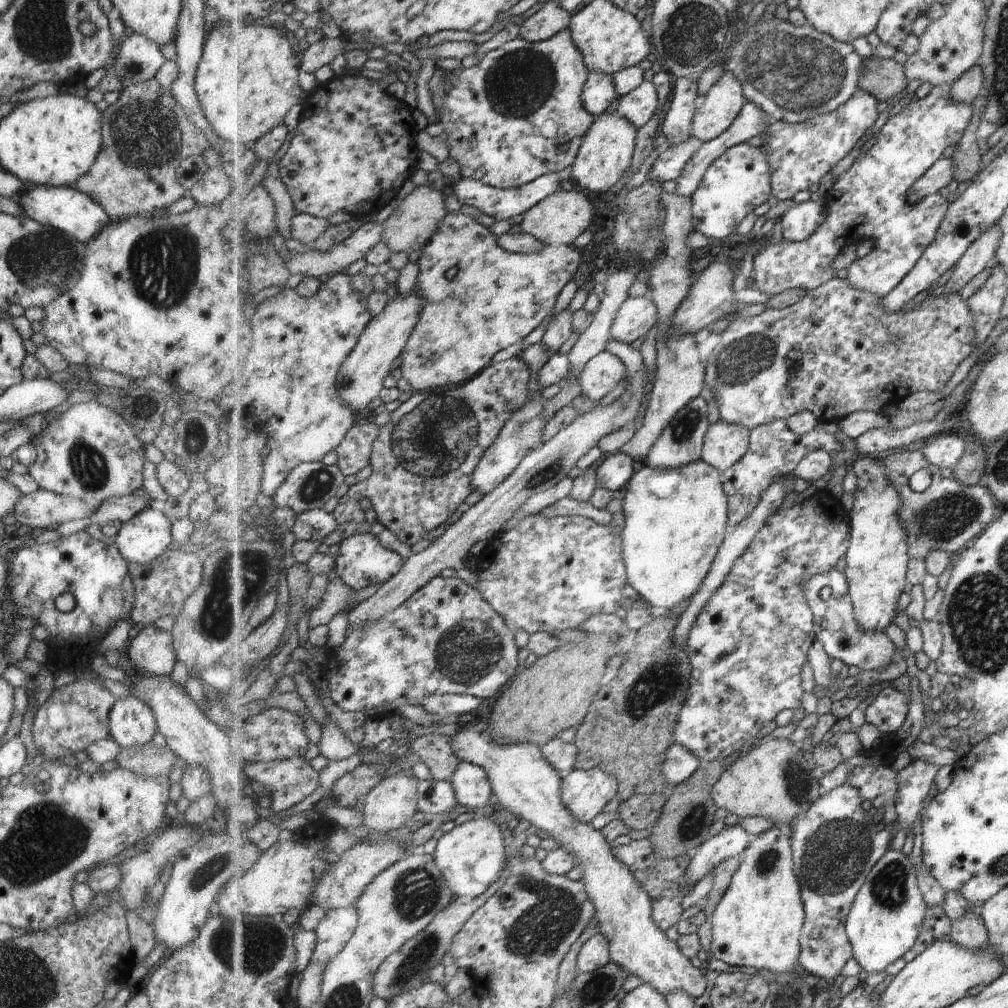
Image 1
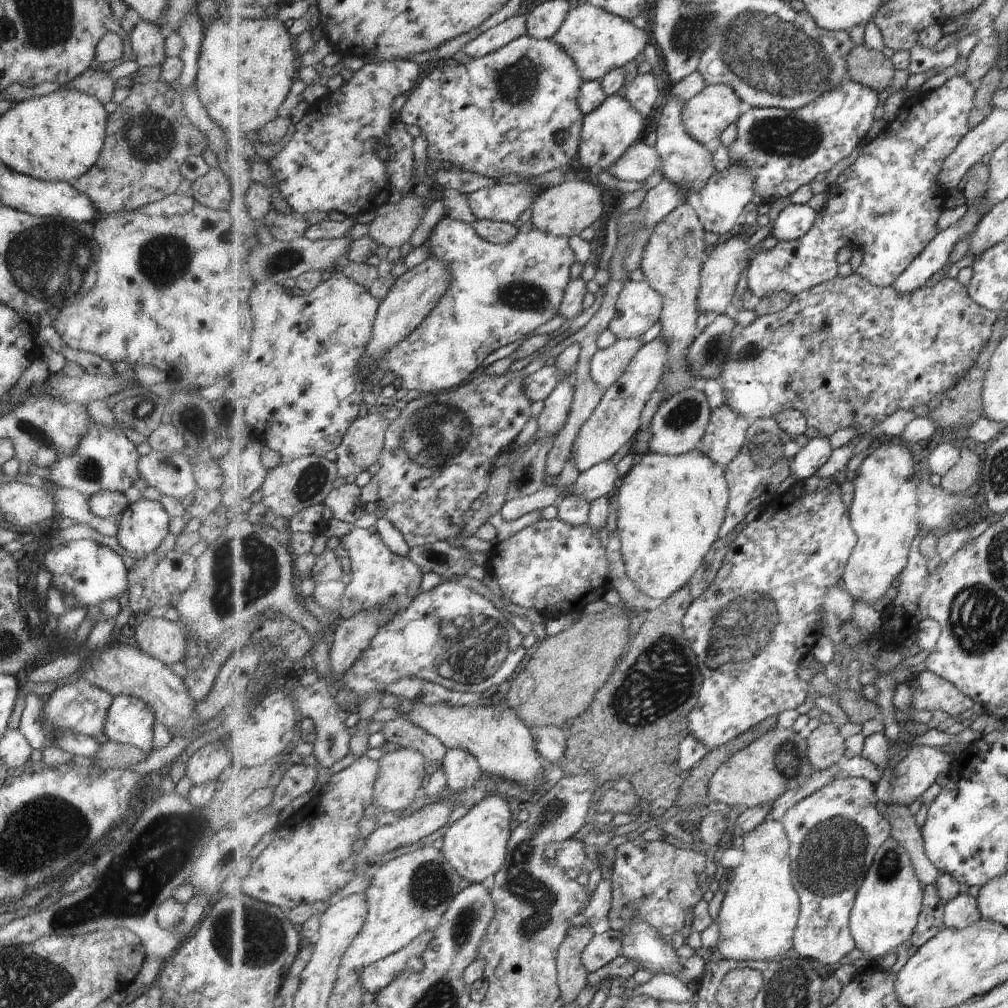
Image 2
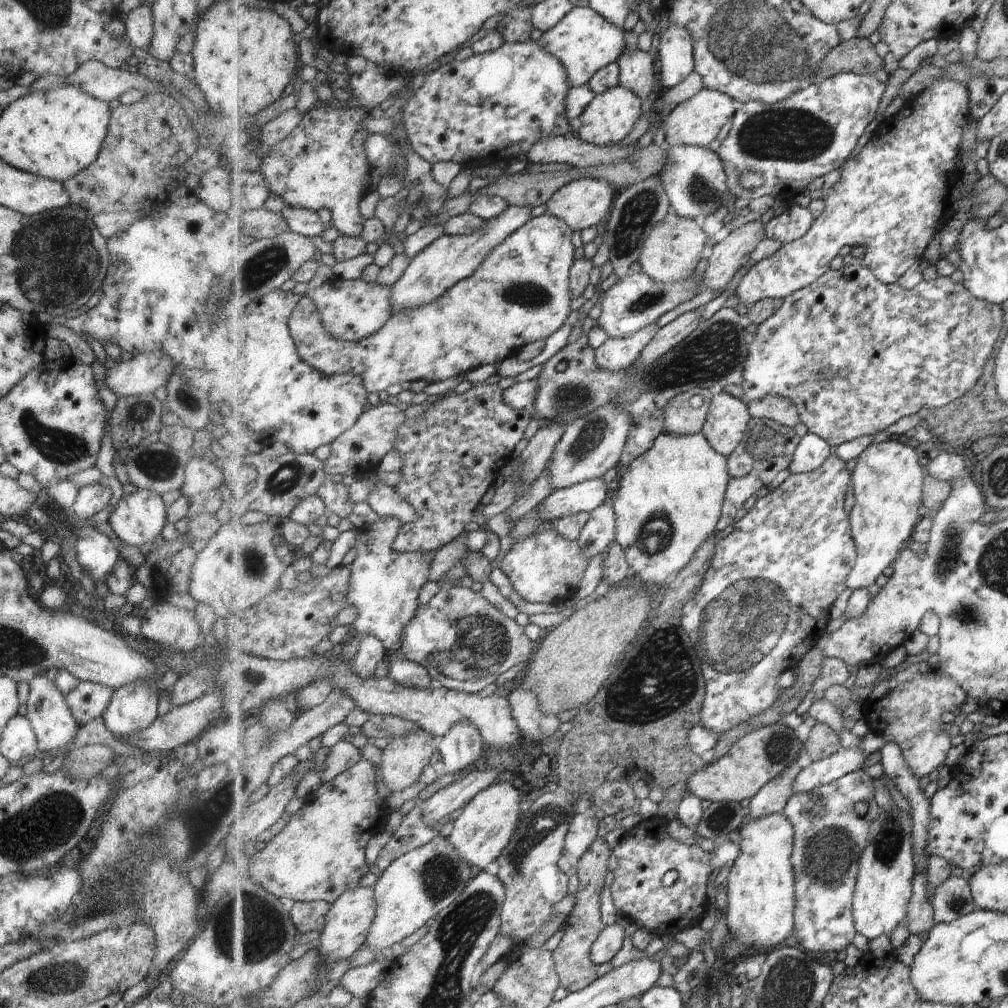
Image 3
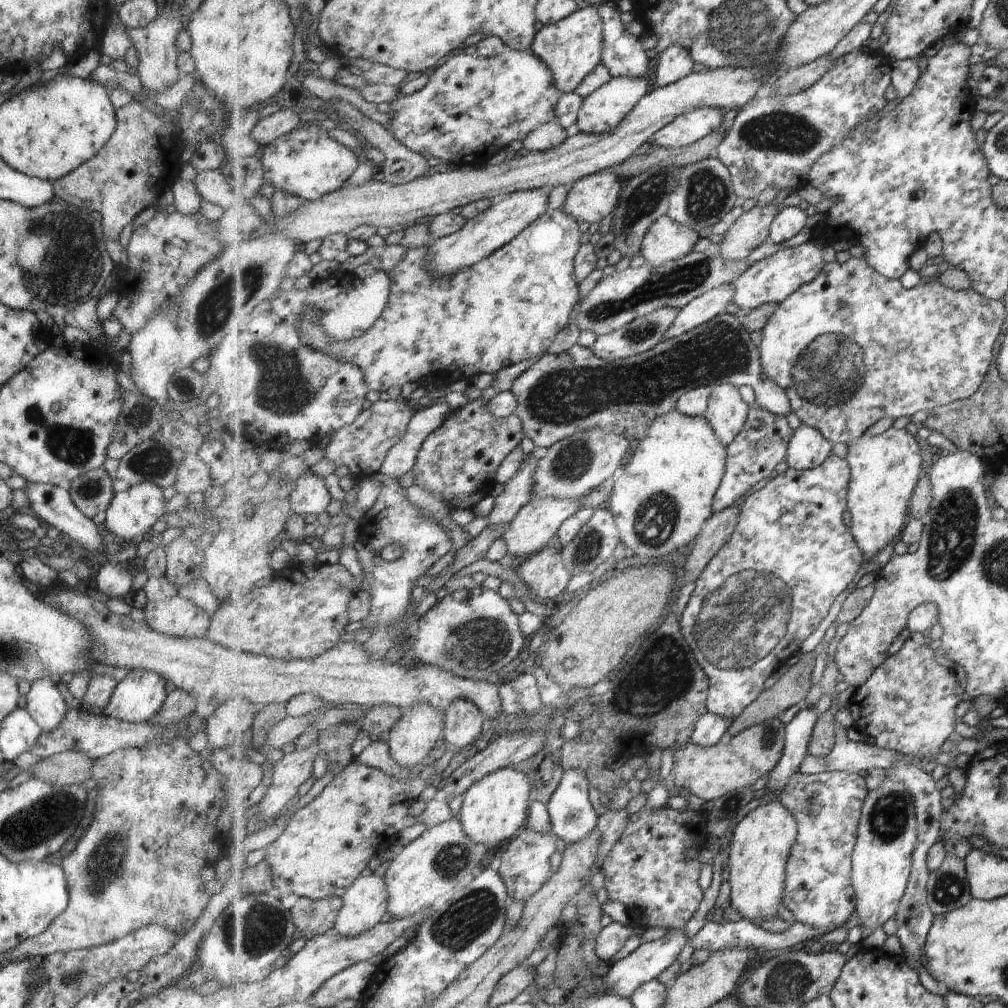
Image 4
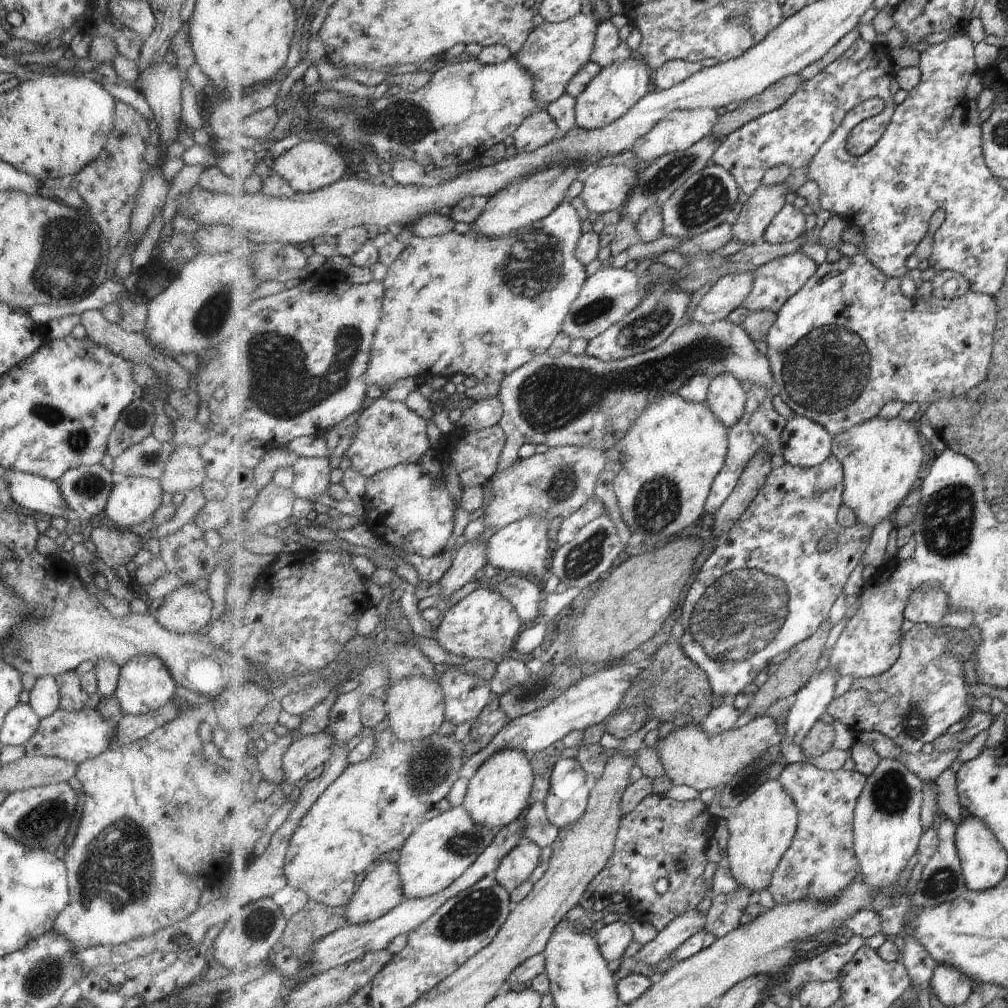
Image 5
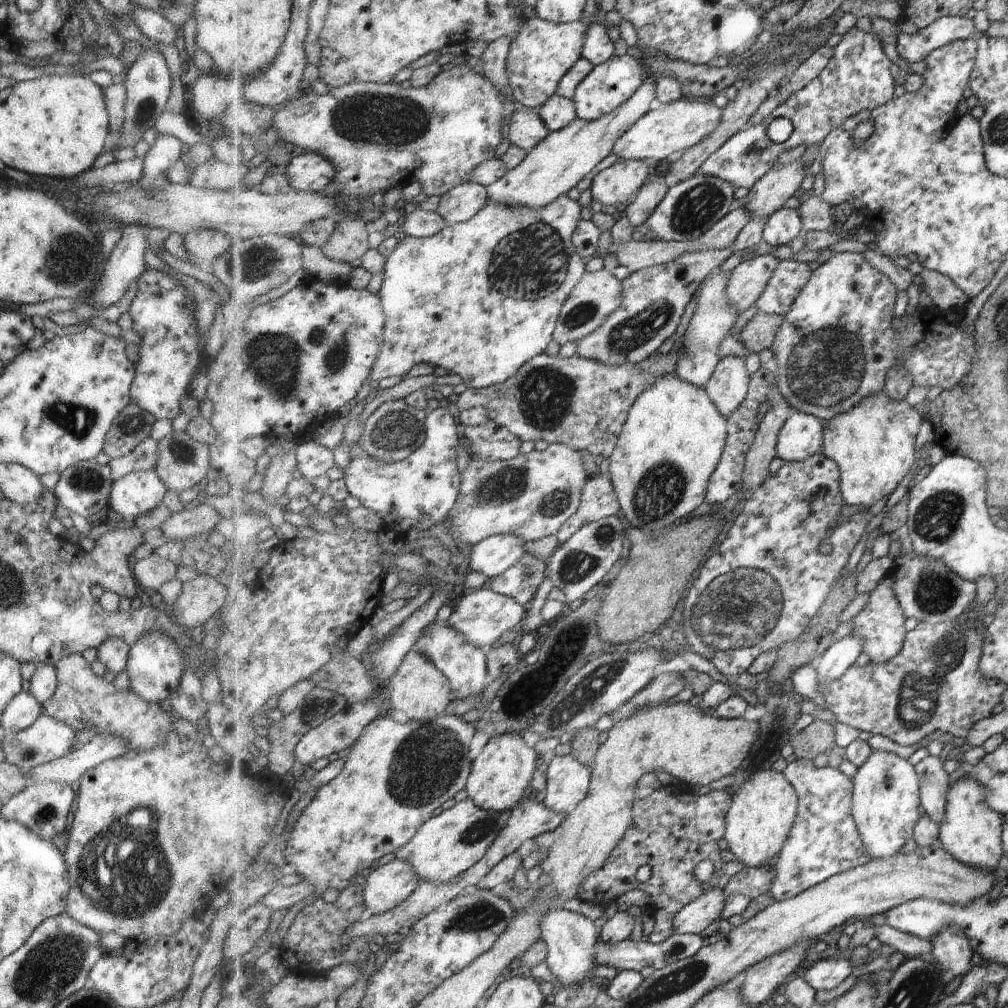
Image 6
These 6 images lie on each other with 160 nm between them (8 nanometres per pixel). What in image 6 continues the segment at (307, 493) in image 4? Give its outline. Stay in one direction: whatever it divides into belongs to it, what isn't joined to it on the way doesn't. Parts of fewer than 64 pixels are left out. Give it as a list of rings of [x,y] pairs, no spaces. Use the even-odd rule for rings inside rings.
[[[311,437],[295,446],[295,456],[298,459],[298,471],[309,482],[317,477],[323,477],[336,465],[334,450],[321,446]]]

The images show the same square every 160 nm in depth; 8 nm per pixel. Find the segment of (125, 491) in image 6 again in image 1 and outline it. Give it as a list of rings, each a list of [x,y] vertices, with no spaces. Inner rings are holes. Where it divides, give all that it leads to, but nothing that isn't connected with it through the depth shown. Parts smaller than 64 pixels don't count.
[[[143,508],[121,523],[113,544],[127,563],[147,564],[167,550],[171,526],[162,512]]]

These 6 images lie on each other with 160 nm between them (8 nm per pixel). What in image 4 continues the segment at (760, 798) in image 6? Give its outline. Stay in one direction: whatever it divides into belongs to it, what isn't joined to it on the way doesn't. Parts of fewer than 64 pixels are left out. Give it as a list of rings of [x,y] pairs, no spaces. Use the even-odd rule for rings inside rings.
[[[768,802],[749,811],[739,819],[737,830],[731,842],[731,852],[727,855],[731,906],[750,921],[757,918],[777,916],[779,906],[783,906],[786,884],[786,864],[798,840],[798,819],[781,802]]]

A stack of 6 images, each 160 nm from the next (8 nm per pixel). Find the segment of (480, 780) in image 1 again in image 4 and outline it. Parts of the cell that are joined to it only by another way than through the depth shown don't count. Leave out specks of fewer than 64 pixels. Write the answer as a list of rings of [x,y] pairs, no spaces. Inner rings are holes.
[[[459,699],[444,714],[444,740],[453,750],[461,750],[480,737],[486,714],[474,703]]]

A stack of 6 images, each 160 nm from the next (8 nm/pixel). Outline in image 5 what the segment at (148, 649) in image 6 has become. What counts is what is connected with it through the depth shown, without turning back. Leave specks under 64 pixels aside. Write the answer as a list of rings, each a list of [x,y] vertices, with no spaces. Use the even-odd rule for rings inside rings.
[[[142,654],[130,658],[124,665],[120,666],[118,681],[114,690],[119,706],[124,714],[138,715],[157,710],[169,699],[174,697],[175,681],[155,655]]]

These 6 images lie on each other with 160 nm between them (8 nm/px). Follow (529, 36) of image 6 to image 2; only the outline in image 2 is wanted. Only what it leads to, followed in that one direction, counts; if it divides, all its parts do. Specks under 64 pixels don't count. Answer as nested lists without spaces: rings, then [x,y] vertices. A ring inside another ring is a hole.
[[[588,2],[572,8],[562,29],[552,40],[563,46],[567,54],[571,54],[571,58],[578,63],[584,82],[600,80],[631,60],[635,61],[639,54],[643,54],[645,46],[653,42],[645,30],[637,28],[630,20],[615,16],[605,8]]]

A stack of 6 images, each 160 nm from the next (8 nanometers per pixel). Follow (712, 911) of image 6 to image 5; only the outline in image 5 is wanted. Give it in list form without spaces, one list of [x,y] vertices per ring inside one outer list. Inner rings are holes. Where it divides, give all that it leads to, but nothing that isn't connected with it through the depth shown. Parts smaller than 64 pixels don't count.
[[[696,909],[675,918],[656,938],[645,944],[635,956],[635,961],[641,960],[650,966],[670,957],[678,948],[692,936],[706,928],[707,914],[698,912]]]

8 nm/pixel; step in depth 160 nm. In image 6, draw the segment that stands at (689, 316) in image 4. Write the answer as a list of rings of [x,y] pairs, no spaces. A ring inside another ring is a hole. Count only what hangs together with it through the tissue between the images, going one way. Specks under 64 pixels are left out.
[[[765,254],[750,258],[740,263],[732,270],[727,294],[735,306],[735,310],[742,312],[751,308],[753,302],[757,300],[760,292],[763,292],[766,282],[768,282],[771,271],[773,272],[780,261]]]

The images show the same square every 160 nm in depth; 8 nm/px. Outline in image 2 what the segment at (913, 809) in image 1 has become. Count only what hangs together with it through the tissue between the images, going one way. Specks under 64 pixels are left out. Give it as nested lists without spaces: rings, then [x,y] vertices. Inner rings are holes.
[[[909,747],[908,755],[893,769],[893,804],[908,806],[923,796],[933,784],[935,778],[952,769],[954,757],[944,754],[939,747]]]

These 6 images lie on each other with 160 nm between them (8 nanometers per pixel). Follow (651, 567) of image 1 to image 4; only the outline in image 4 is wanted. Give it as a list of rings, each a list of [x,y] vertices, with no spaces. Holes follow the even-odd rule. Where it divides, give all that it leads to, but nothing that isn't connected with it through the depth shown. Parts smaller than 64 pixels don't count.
[[[674,408],[670,413],[657,417],[653,423],[650,424],[649,433],[646,434],[644,440],[637,443],[633,449],[633,456],[630,462],[622,469],[620,474],[615,478],[611,495],[609,496],[608,507],[614,514],[616,525],[620,532],[620,540],[625,543],[627,548],[631,548],[635,554],[635,562],[649,562],[653,560],[660,560],[663,556],[669,556],[671,552],[679,550],[687,546],[689,542],[693,542],[699,533],[702,532],[706,522],[714,513],[714,496],[718,492],[718,488],[722,484],[724,474],[726,473],[726,460],[728,452],[726,446],[719,440],[718,434],[715,434],[714,427],[706,419],[706,417],[692,417],[691,415],[683,414]]]

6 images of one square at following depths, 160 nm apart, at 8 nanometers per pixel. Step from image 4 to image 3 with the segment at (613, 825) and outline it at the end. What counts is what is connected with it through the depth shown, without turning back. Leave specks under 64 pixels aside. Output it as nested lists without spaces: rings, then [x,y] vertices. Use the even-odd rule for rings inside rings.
[[[601,835],[596,838],[590,849],[580,859],[573,861],[574,870],[579,878],[579,889],[575,894],[574,907],[561,925],[564,929],[562,941],[553,951],[562,986],[568,993],[581,991],[598,980],[598,966],[591,962],[590,953],[595,940],[606,927],[601,920],[601,894],[605,888],[605,876],[609,872],[607,866],[613,856],[611,849]]]

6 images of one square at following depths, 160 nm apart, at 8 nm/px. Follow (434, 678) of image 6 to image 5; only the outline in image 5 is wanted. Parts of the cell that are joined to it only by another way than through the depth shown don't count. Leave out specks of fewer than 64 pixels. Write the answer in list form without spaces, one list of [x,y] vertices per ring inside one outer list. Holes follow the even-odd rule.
[[[407,677],[382,692],[388,708],[386,727],[403,742],[426,739],[437,733],[446,720],[446,698],[439,682],[429,677]]]

